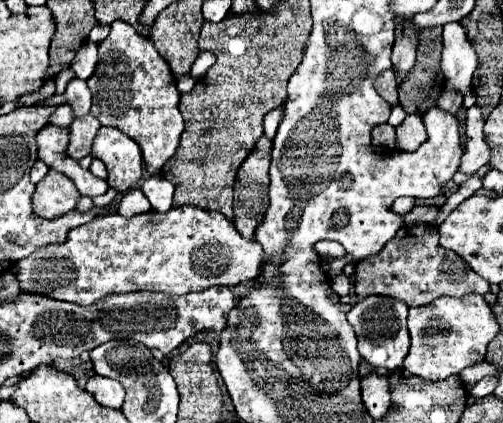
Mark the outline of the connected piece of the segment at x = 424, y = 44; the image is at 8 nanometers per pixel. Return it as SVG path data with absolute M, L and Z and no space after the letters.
M441 26L421 30L419 44L417 44L415 68L409 72L407 80L399 86L399 104L407 114L423 116L429 108L437 106L437 96L443 92L443 86L445 86L443 74L439 70L439 58L441 58Z

